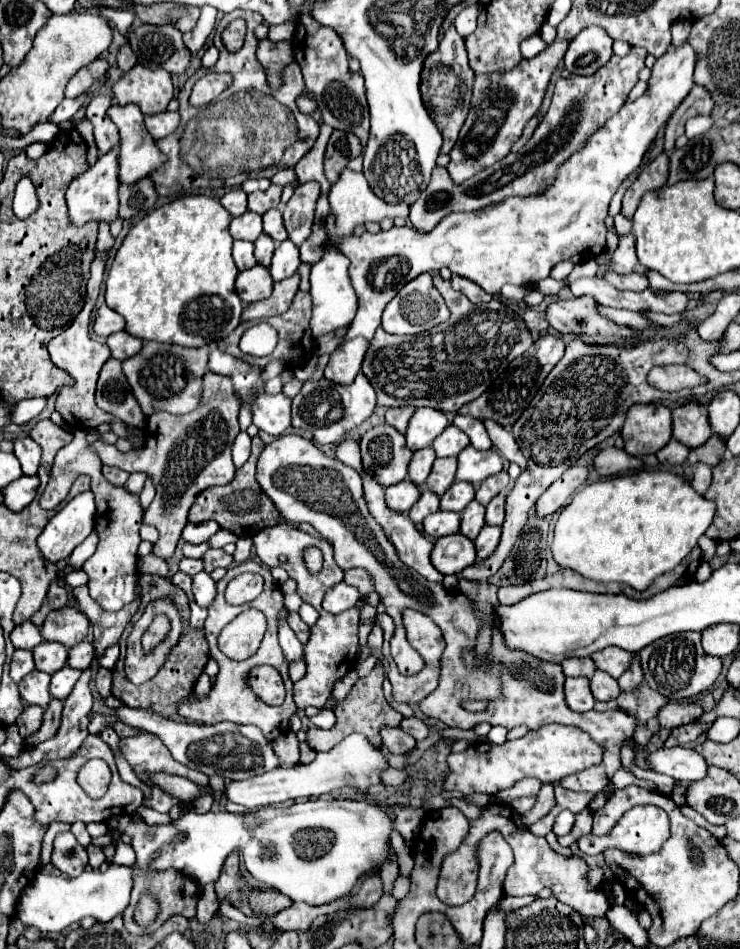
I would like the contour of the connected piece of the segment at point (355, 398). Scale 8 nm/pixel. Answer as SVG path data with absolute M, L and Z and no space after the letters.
M327 354L319 355L319 361L316 371L311 382L305 382L301 392L293 398L291 402L291 414L293 414L293 426L295 428L303 428L313 432L315 436L315 444L317 446L325 446L325 444L339 444L345 434L349 430L353 430L355 426L359 426L361 422L365 422L375 408L375 390L373 386L367 382L367 378L363 378L363 374L359 374L355 378L353 384L343 386L343 384L335 384L331 380L322 378L325 364L328 364Z

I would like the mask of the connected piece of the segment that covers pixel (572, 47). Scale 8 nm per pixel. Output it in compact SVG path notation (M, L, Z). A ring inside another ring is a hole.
M589 26L581 30L569 44L565 52L565 68L571 74L589 76L609 62L613 40L599 26Z

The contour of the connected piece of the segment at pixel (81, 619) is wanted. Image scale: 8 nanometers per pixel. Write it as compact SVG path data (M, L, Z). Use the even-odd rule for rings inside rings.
M65 606L59 610L53 610L47 618L45 624L41 626L41 636L49 642L59 642L67 648L79 644L85 640L89 630L89 620L83 612L77 608Z

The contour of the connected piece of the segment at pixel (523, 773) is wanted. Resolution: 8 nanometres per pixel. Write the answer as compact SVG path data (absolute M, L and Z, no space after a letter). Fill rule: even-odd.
M547 724L537 732L527 732L519 740L505 742L503 746L487 744L487 742L473 742L467 750L459 754L449 754L449 776L443 782L444 790L457 790L465 795L473 793L489 794L495 796L501 790L511 788L517 780L535 776L541 782L555 784L561 778L583 772L591 766L601 762L603 748L591 742L591 736L579 728L563 726L563 724Z

